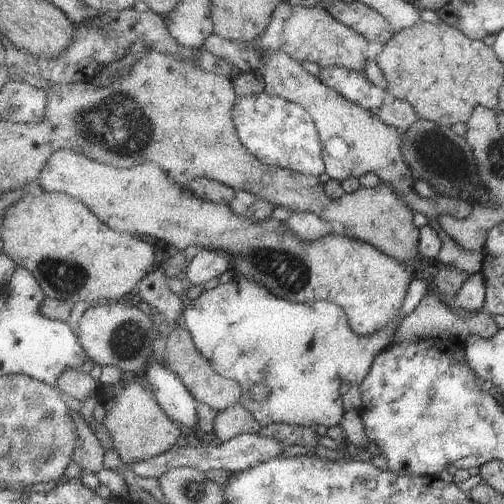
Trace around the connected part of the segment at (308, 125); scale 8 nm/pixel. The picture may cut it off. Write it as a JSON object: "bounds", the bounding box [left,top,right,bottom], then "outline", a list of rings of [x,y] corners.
{"bounds":[232,91,326,177],"outline":[[[263,91],[238,96],[232,116],[242,143],[265,164],[307,176],[317,177],[326,172],[322,137],[319,136],[314,117],[303,106]]]}

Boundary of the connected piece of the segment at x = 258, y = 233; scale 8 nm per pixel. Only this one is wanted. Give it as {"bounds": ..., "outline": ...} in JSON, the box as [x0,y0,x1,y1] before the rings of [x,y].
{"bounds":[37,150,414,336],"outline":[[[58,150],[51,155],[37,181],[44,191],[63,193],[75,197],[101,218],[111,228],[137,236],[153,236],[166,242],[169,249],[182,251],[187,246],[202,246],[213,250],[225,250],[235,254],[236,276],[255,280],[269,288],[275,296],[295,303],[309,303],[315,300],[331,301],[347,313],[351,328],[359,336],[373,336],[387,328],[401,312],[410,284],[414,278],[407,267],[399,264],[395,257],[387,256],[375,245],[359,240],[352,235],[327,234],[317,242],[303,242],[291,232],[284,221],[265,219],[261,222],[247,220],[244,215],[235,214],[227,204],[213,204],[191,194],[188,188],[181,188],[176,180],[167,176],[159,164],[142,164],[135,168],[122,169],[100,163],[75,150]]]}

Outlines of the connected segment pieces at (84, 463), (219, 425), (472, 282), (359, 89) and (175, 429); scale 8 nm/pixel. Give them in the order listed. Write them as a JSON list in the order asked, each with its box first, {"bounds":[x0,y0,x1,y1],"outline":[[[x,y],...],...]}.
[{"bounds":[74,412,105,475],"outline":[[[74,412],[78,428],[78,446],[74,452],[74,462],[88,475],[98,474],[105,468],[105,458],[103,458],[104,450],[97,438],[97,434],[87,424],[87,420],[83,418],[79,412]]]},{"bounds":[214,402,262,441],"outline":[[[239,402],[217,415],[214,433],[221,441],[228,441],[247,433],[261,435],[262,430],[262,424]]]},{"bounds":[443,274,485,312],"outline":[[[469,274],[457,296],[444,296],[443,302],[458,312],[476,312],[483,308],[485,287],[483,274]]]},{"bounds":[319,67,391,111],"outline":[[[344,67],[323,68],[320,72],[319,80],[368,111],[377,111],[391,98],[388,90],[373,84],[363,72]]]},{"bounds":[102,376,181,464],"outline":[[[128,376],[115,386],[102,387],[107,402],[104,404],[106,416],[103,424],[113,436],[113,448],[124,464],[143,462],[175,449],[175,442],[181,436],[180,425],[176,423],[158,402],[150,388],[141,386],[133,376]]]}]

